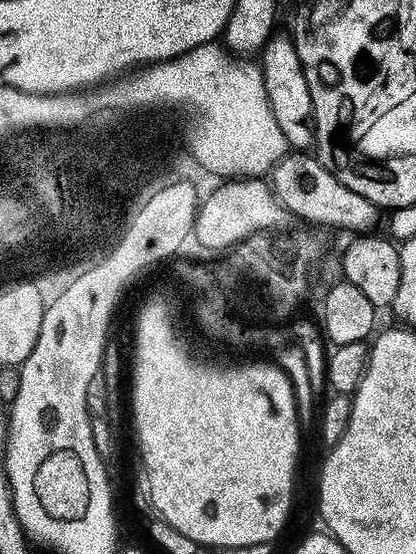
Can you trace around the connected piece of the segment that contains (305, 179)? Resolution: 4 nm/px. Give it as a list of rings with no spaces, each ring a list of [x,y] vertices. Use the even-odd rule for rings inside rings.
[[[287,152],[268,173],[268,185],[274,191],[274,197],[282,205],[287,215],[295,214],[306,218],[311,214],[318,222],[331,226],[337,232],[369,233],[384,230],[396,218],[395,211],[380,204],[372,204],[364,196],[352,192],[340,185],[333,173],[322,171],[323,167],[313,161],[306,152]]]

